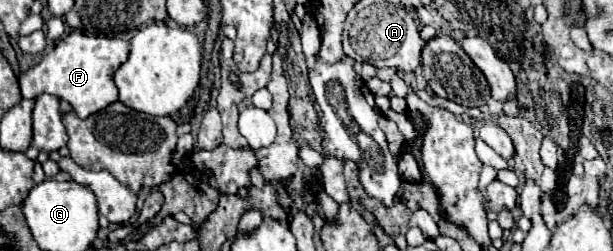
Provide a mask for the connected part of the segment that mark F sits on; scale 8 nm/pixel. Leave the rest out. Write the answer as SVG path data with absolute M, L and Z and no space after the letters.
M75 30L61 38L55 48L27 72L27 82L19 82L22 97L35 99L41 92L49 92L61 100L67 100L79 118L87 118L117 100L113 72L127 60L127 56L129 42L107 36L85 36Z

